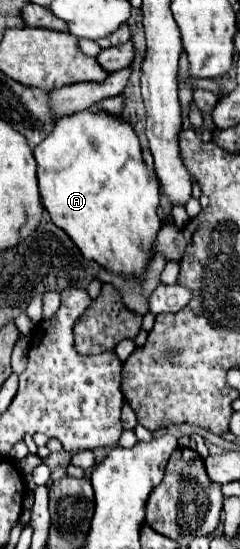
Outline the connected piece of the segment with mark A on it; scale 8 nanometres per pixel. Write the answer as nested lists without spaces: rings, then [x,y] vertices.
[[[80,111],[62,117],[56,123],[52,135],[36,145],[34,157],[38,163],[40,201],[50,213],[54,225],[64,229],[66,235],[74,241],[82,257],[96,261],[110,273],[144,281],[148,265],[154,259],[154,243],[162,227],[162,221],[156,213],[160,203],[160,187],[154,171],[148,171],[142,159],[140,143],[132,125],[108,113]]]

